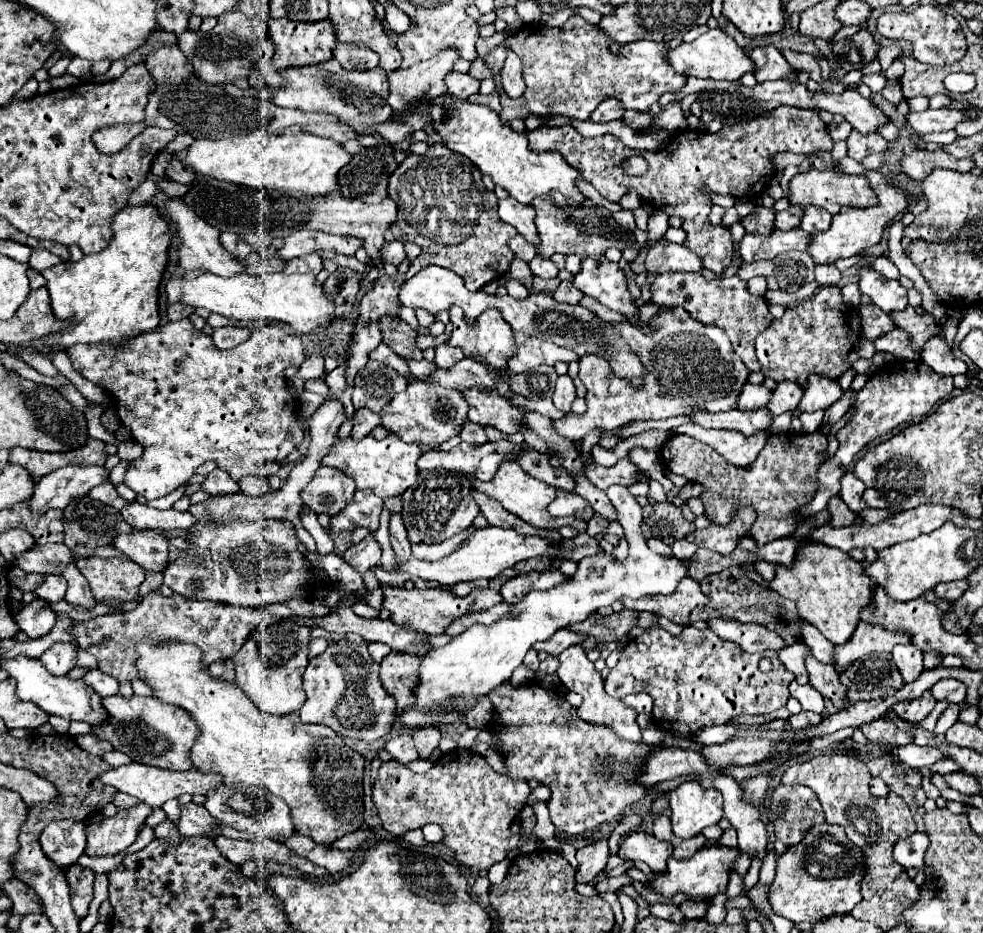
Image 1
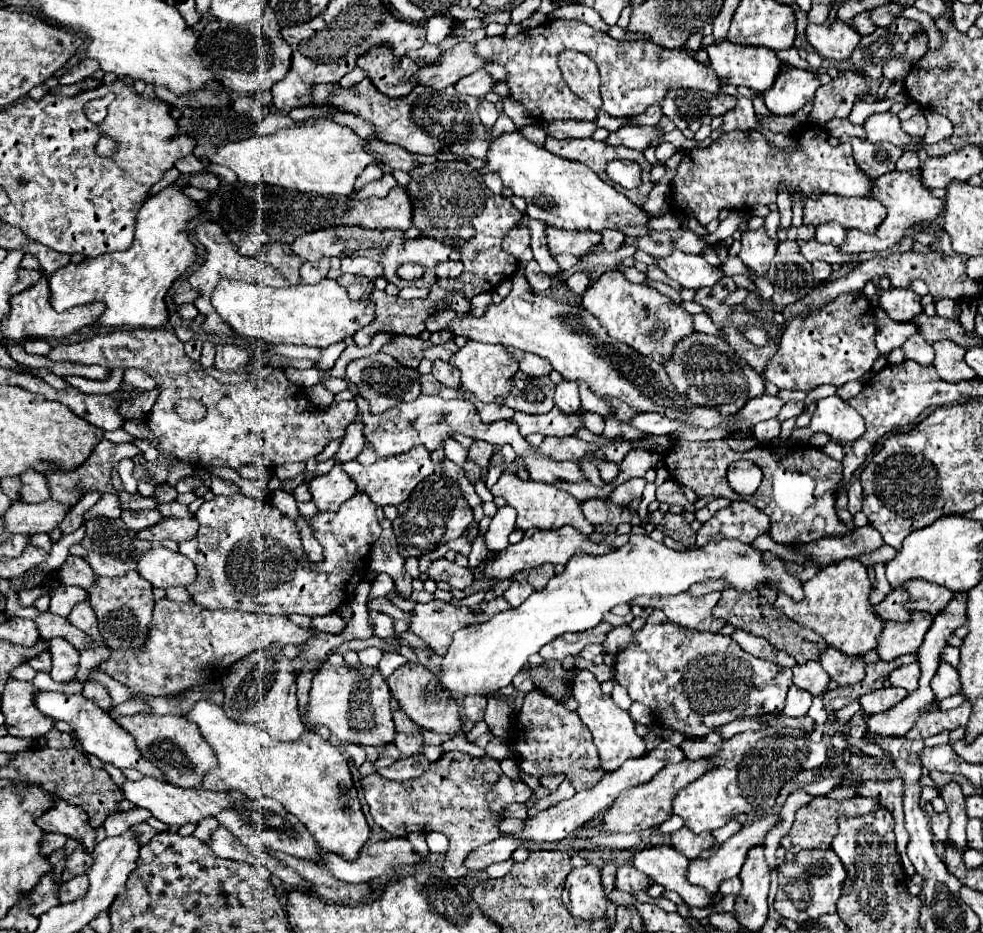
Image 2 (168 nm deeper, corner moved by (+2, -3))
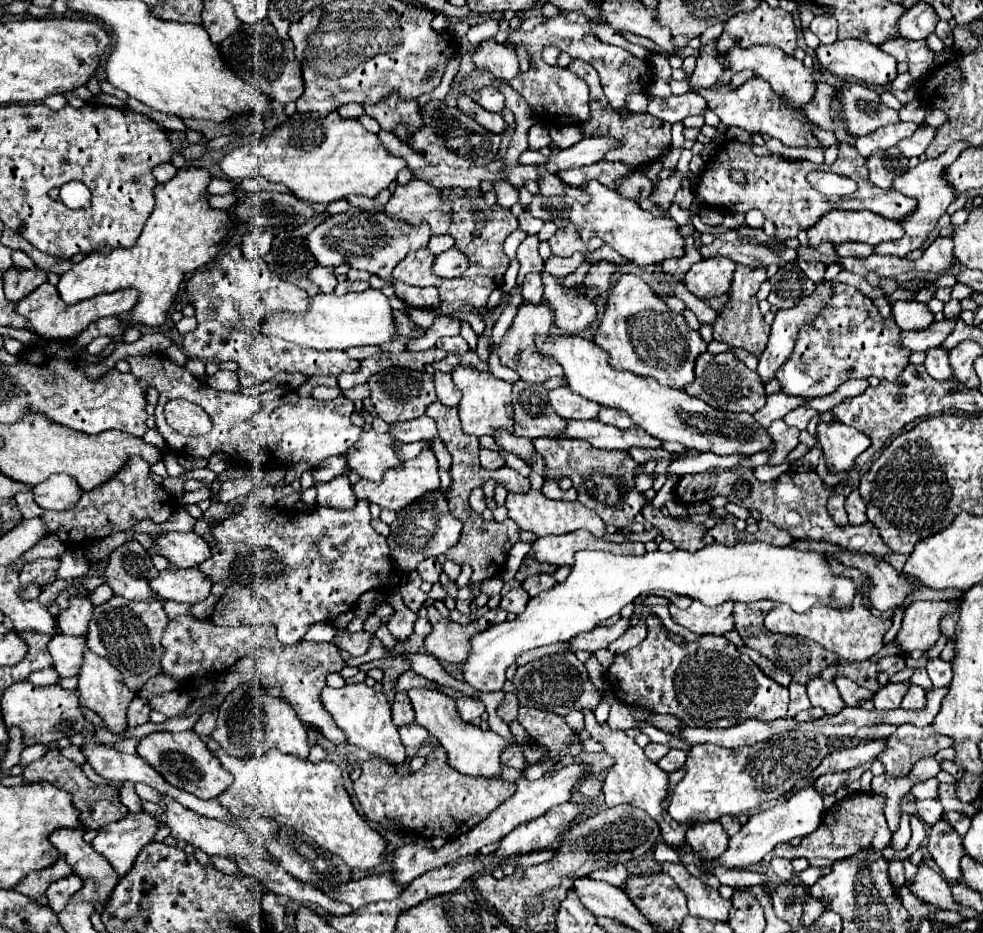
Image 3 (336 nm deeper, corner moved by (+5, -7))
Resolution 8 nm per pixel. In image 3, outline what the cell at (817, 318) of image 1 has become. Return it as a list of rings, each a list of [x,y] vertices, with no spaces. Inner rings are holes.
[[[836,284],[832,300],[826,310],[802,328],[802,334],[796,338],[796,348],[790,358],[778,368],[776,380],[782,386],[784,394],[800,398],[826,396],[838,390],[840,384],[852,378],[886,378],[894,380],[908,364],[908,350],[898,346],[898,326],[892,318],[882,318],[862,292],[852,286]]]

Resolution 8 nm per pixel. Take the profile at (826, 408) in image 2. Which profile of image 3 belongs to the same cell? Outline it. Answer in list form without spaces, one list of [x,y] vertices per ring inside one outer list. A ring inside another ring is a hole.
[[[818,422],[818,442],[828,458],[828,468],[832,472],[850,470],[854,458],[870,446],[870,438],[844,422]]]

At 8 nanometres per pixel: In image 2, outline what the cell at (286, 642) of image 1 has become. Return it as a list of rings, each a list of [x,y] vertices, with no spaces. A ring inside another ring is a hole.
[[[279,646],[247,654],[239,662],[235,662],[229,672],[223,674],[221,682],[225,692],[223,710],[227,718],[233,718],[235,722],[265,726],[267,732],[281,742],[293,742],[305,732],[305,724],[301,722],[297,710],[297,682],[293,674],[293,662],[281,656]]]

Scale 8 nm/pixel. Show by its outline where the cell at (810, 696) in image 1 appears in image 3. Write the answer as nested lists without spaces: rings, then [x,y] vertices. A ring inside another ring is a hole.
[[[790,684],[790,706],[788,706],[788,714],[786,718],[794,718],[800,710],[808,710],[810,708],[810,700],[806,694],[806,686],[804,684]]]

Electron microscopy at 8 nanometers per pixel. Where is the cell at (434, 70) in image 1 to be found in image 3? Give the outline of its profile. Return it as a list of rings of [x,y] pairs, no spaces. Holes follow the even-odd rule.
[[[486,40],[482,42],[474,52],[472,52],[472,60],[478,68],[486,66],[486,70],[490,70],[490,74],[494,78],[502,78],[502,80],[512,80],[520,74],[518,68],[518,58],[516,52],[510,48],[504,48],[502,44],[494,42],[494,40]]]

